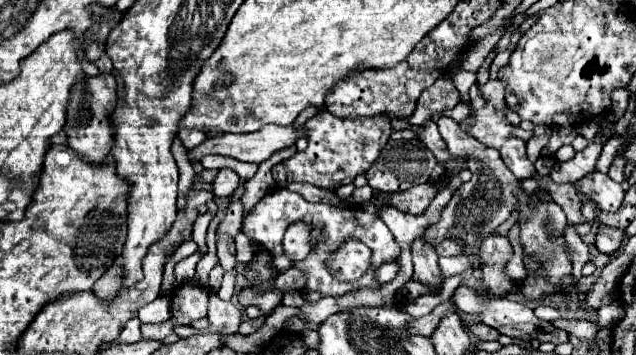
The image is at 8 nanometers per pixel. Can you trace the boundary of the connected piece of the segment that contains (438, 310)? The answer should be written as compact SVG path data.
M445 301L445 303L437 305L429 315L425 315L425 317L417 317L417 319L409 319L407 329L409 329L409 333L413 333L413 335L431 337L431 333L433 333L433 331L437 329L437 325L441 323L439 319L443 319L445 313L449 313L449 311L457 311L457 309L455 309L453 303Z

